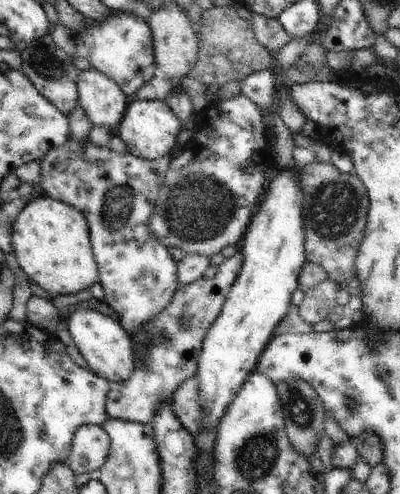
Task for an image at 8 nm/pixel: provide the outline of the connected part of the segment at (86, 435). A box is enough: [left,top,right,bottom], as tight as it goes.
[67,424,111,476]

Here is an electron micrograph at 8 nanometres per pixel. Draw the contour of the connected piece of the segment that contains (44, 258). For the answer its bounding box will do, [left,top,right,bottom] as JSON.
[10,195,99,294]

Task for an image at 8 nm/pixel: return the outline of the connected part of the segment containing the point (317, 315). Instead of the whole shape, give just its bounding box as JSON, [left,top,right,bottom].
[299,281,342,326]

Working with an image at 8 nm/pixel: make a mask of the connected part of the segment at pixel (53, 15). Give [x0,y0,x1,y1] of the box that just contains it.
[20,3,80,117]

